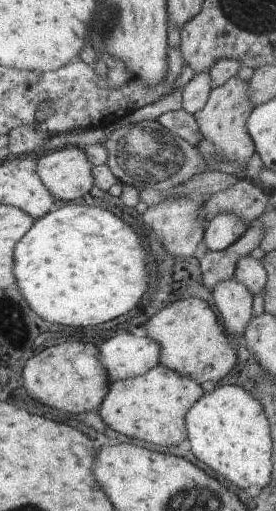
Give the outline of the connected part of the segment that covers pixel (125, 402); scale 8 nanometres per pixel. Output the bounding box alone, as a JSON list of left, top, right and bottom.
[97,364,205,448]

